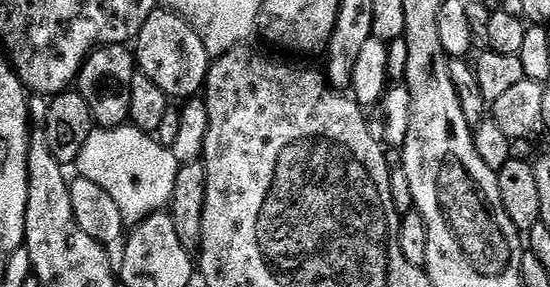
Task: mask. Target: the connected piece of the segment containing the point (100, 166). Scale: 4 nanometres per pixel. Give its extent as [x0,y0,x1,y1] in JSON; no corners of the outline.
[78,123,180,220]

